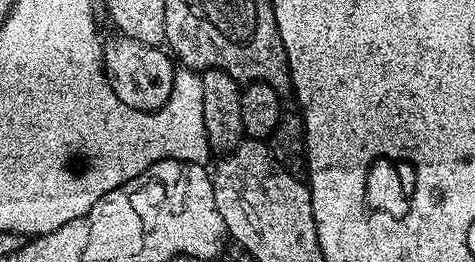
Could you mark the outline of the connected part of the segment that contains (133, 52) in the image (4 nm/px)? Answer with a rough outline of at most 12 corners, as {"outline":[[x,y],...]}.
{"outline":[[114,38],[103,48],[113,93],[161,110],[177,67],[162,46]]}

